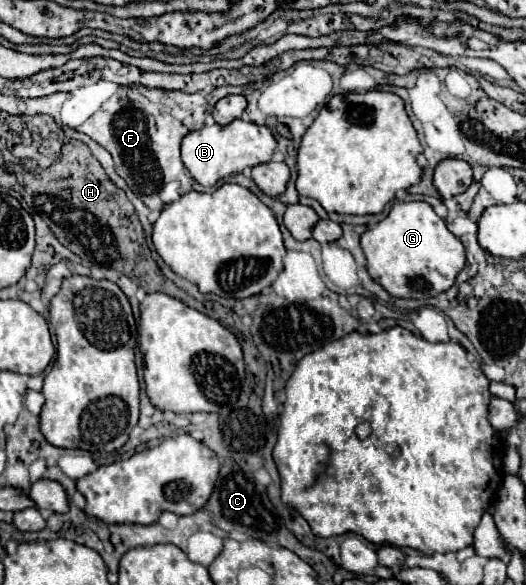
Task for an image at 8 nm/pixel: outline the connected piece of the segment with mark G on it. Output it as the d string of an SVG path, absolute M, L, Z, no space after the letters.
M423 201L395 203L383 221L361 235L361 247L367 257L369 275L393 297L435 297L455 283L457 273L465 265L463 243L447 229L433 207Z

